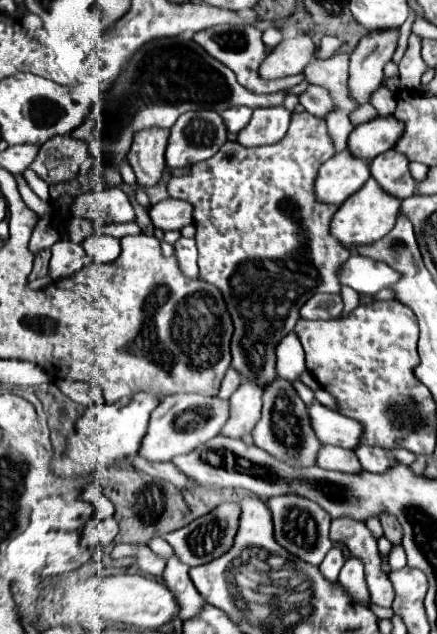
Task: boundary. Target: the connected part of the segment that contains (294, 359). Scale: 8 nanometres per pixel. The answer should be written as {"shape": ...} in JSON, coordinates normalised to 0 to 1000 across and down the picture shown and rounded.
{"shape":[[[661,525],[657,532],[643,535],[634,544],[634,573],[629,573],[634,591],[657,595],[661,601],[680,601],[689,588],[703,582],[698,579],[698,557],[689,541],[680,538],[675,525]]]}

